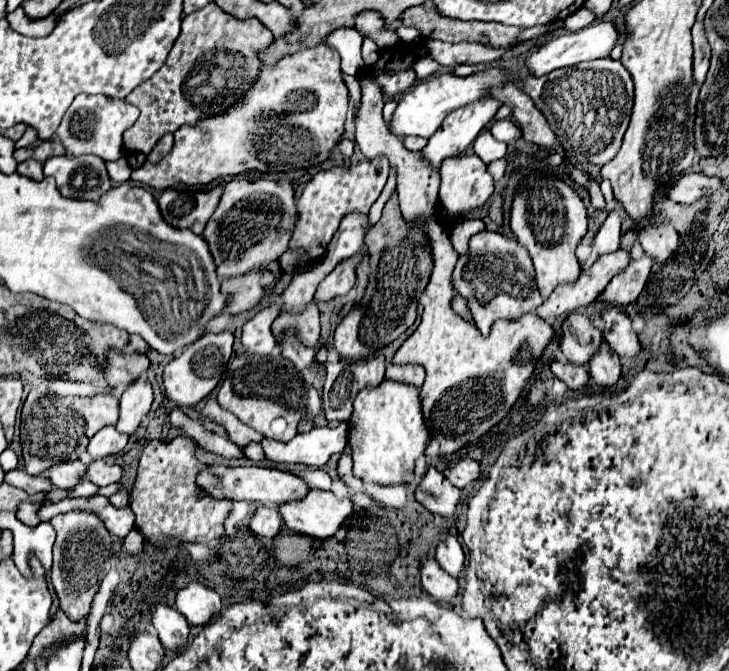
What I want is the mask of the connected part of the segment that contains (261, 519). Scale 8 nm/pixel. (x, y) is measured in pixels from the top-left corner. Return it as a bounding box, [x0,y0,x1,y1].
[251,506,283,538]

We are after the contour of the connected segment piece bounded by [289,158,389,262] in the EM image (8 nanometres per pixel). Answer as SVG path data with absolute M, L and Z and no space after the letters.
M373 158L373 160L363 160L357 166L351 168L331 168L331 170L321 170L317 172L305 186L301 198L297 200L297 212L299 212L299 222L295 226L293 238L289 242L289 248L305 248L309 254L309 262L319 260L325 254L325 248L333 234L339 228L339 222L345 214L353 210L369 212L371 204L379 198L385 182L389 176L389 162L387 158Z

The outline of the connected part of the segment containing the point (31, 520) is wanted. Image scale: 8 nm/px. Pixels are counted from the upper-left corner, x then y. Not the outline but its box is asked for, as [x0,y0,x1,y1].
[17,504,39,526]

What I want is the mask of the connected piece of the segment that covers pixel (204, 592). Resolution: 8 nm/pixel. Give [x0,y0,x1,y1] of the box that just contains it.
[177,582,221,626]

